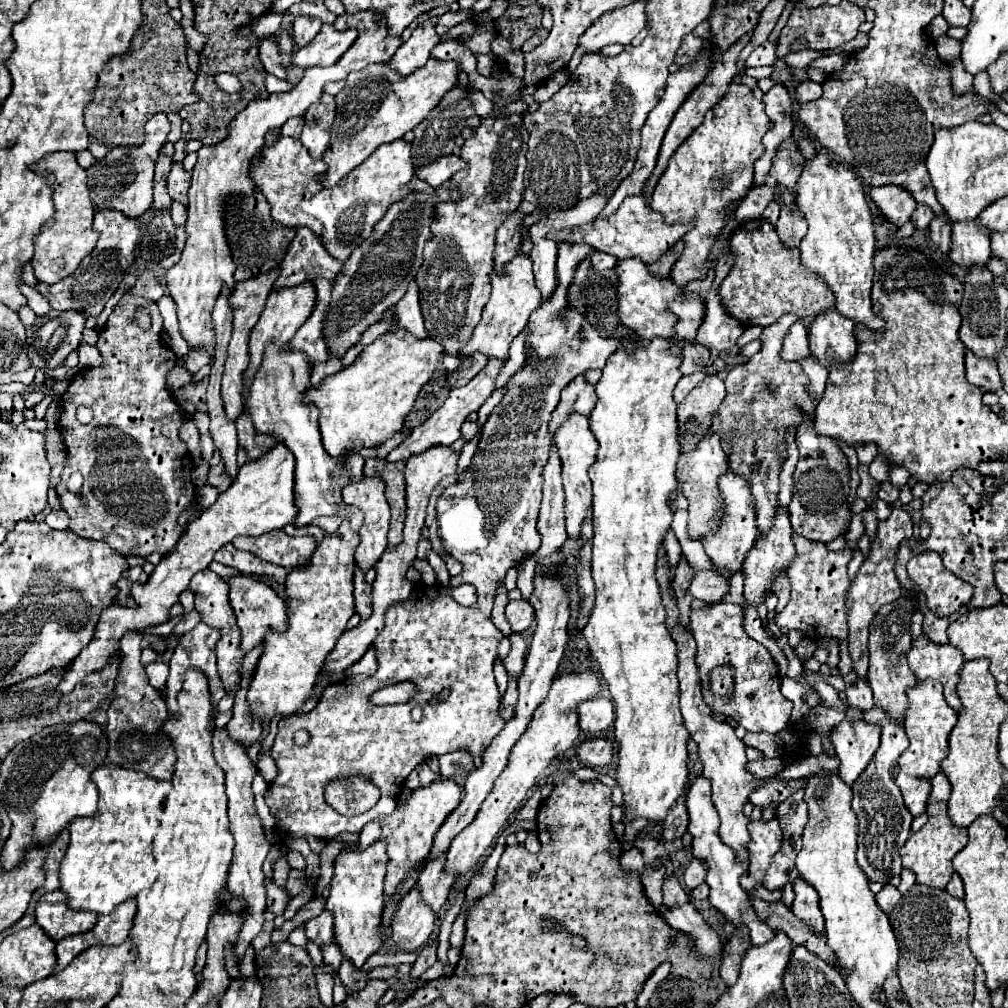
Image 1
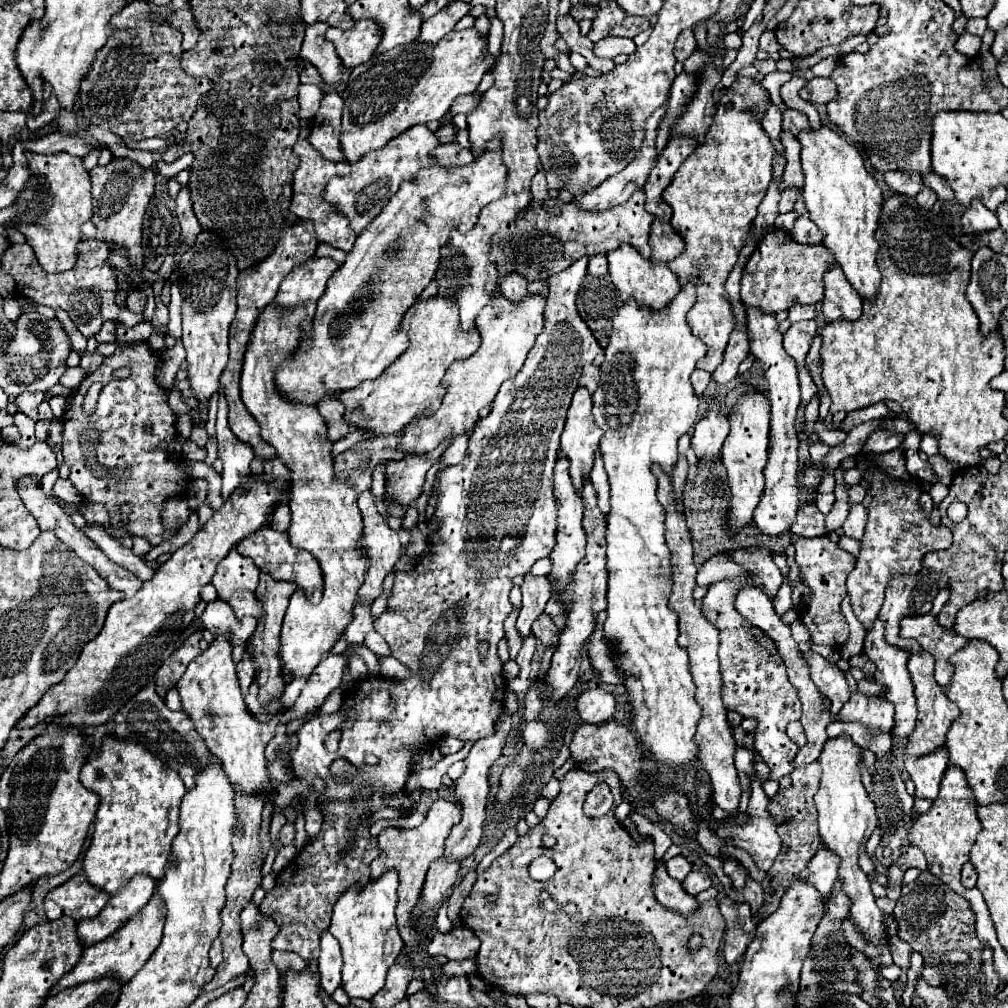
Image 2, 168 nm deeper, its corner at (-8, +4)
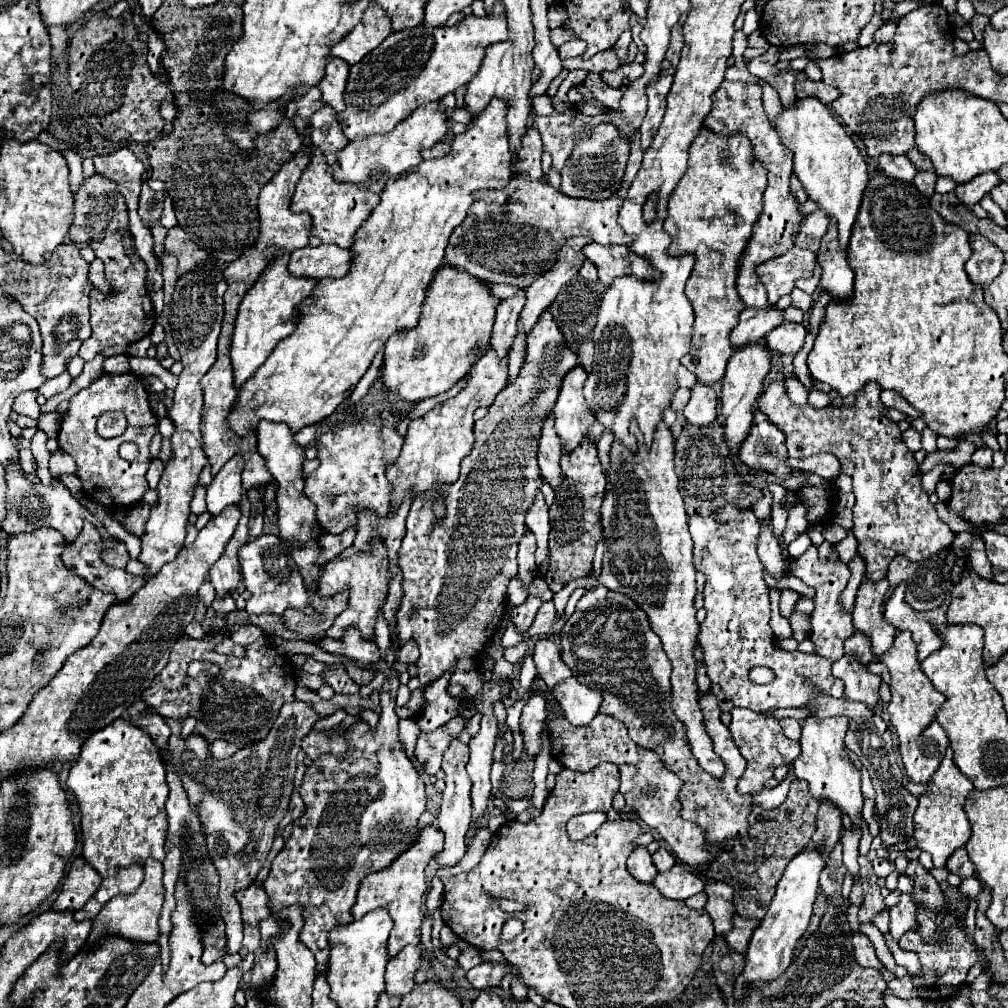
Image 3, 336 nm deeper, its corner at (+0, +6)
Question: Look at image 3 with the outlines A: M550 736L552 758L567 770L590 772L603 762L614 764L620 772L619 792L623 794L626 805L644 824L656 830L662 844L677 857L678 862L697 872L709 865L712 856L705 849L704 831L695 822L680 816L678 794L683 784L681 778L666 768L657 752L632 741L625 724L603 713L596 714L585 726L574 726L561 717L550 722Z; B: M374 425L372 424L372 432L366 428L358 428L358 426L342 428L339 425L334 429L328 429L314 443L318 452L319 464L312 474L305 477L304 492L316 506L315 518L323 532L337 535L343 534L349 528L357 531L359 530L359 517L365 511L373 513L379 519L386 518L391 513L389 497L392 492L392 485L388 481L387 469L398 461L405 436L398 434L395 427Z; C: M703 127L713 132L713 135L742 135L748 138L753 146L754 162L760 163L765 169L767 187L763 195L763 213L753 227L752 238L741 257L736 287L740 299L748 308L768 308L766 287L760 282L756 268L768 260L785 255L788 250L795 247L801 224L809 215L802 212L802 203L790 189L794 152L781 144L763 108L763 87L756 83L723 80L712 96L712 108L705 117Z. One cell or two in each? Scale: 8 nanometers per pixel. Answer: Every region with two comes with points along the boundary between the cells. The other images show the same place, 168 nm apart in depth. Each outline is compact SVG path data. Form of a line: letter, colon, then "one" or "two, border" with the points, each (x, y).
A: one
B: one
C: one

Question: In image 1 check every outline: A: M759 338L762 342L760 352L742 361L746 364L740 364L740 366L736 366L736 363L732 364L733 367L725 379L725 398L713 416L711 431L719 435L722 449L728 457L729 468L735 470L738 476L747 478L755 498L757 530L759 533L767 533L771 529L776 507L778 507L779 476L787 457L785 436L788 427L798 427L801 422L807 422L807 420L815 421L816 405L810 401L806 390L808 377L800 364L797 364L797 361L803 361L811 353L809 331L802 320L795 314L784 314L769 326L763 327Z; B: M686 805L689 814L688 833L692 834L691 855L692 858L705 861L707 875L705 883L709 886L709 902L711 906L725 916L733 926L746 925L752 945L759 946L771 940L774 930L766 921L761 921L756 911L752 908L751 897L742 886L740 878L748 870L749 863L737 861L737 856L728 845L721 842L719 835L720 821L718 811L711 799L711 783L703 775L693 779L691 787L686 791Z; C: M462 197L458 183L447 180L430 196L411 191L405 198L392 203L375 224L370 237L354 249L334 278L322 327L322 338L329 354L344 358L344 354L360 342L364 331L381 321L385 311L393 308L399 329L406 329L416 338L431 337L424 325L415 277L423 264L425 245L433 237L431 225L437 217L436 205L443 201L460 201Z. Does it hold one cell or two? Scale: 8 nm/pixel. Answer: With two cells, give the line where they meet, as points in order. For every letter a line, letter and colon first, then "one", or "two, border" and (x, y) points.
A: two, border (799, 320), (787, 330), (779, 349), (781, 357), (793, 360), (796, 363)
B: one
C: two, border (414, 281), (407, 286), (394, 308)

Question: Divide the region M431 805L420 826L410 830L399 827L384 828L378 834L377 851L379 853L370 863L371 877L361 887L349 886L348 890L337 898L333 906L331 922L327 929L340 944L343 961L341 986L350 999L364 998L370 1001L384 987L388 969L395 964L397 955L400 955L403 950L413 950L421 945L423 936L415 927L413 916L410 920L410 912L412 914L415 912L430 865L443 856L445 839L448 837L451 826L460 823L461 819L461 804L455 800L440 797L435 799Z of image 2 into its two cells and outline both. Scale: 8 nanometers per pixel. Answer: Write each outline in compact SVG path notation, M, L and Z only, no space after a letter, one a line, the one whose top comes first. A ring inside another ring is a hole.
M437 798L431 804L430 809L426 812L426 818L420 826L416 826L412 829L406 828L384 828L377 836L377 851L379 851L376 858L372 859L370 863L371 877L378 878L384 871L388 871L391 868L395 868L398 871L399 885L397 888L397 924L399 927L400 935L404 941L406 950L416 949L421 945L423 936L419 933L417 927L413 922L413 916L410 920L410 912L414 914L417 901L420 899L420 893L422 891L423 884L425 882L425 875L432 865L432 862L438 861L443 856L445 839L448 837L451 826L460 823L461 819L461 804L455 802L455 800L446 800L446 798Z
M391 868L384 871L378 878L369 877L368 881L359 887L349 886L348 890L337 898L333 906L331 922L328 930L340 944L341 959L343 961L341 971L341 986L351 998L364 998L370 1001L372 997L385 985L388 969L395 964L395 958L403 950L406 950L404 941L401 938L397 924L397 888L399 885L398 871Z

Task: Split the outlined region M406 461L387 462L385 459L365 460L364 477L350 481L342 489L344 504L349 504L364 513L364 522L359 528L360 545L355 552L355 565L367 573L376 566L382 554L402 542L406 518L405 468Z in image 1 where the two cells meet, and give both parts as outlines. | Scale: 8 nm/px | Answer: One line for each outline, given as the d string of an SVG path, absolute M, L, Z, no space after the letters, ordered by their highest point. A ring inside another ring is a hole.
M385 459L365 460L364 475L384 480L385 496L391 511L387 547L391 549L402 542L406 518L405 468L406 461L387 462Z
M364 476L359 481L350 481L342 489L344 504L349 504L364 513L364 522L359 528L360 545L355 552L355 565L367 573L376 566L382 554L387 550L387 538L391 511L385 496L384 480L380 477Z

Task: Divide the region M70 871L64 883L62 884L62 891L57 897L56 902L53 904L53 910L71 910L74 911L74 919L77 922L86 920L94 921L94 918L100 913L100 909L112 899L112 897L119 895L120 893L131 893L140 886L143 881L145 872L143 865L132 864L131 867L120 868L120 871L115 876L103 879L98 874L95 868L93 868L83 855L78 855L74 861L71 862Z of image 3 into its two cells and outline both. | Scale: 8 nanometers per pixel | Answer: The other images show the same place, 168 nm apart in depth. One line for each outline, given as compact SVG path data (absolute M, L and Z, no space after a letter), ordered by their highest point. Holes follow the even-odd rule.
M78 855L71 865L53 910L80 910L101 886L103 878L83 855Z
M132 864L131 867L120 868L115 876L103 879L98 891L92 895L92 898L84 905L84 908L74 911L74 919L77 922L86 920L94 921L94 918L100 913L100 909L120 893L131 893L140 886L145 872L143 865Z

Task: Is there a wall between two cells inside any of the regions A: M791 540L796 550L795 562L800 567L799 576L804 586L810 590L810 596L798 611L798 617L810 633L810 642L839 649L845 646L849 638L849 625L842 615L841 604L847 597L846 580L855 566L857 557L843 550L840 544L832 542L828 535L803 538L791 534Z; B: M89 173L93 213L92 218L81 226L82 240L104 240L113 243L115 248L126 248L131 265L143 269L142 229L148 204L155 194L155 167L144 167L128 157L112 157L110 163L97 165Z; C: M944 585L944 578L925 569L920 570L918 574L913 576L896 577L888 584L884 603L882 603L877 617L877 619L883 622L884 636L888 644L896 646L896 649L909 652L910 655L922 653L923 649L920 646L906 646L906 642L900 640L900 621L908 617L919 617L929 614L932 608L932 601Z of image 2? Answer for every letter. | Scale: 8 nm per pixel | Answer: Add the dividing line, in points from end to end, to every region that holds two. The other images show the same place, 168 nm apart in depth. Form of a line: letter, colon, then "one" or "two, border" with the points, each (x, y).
A: one
B: one
C: one

